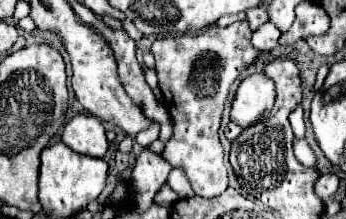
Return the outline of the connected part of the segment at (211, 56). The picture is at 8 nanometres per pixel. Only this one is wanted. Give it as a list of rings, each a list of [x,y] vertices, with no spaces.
[[[238,21],[228,27],[218,27],[212,25],[206,29],[206,33],[200,33],[196,37],[166,37],[166,39],[156,39],[152,45],[152,55],[156,59],[156,73],[158,73],[158,87],[164,95],[164,105],[172,117],[174,123],[174,133],[166,141],[162,157],[178,169],[184,169],[192,189],[200,197],[216,197],[228,187],[228,177],[226,177],[226,167],[224,167],[224,150],[220,143],[220,121],[224,111],[224,103],[228,97],[230,85],[236,81],[236,77],[258,57],[262,57],[262,51],[254,49],[251,43],[252,31],[246,21]]]

